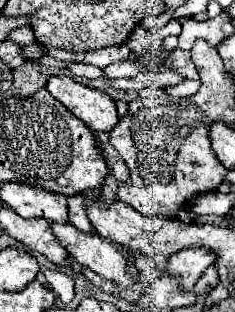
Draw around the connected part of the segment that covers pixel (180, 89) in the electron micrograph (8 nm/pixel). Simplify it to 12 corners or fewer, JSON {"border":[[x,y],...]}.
{"border":[[186,79],[166,87],[170,97],[190,97],[200,89],[200,81]]}

